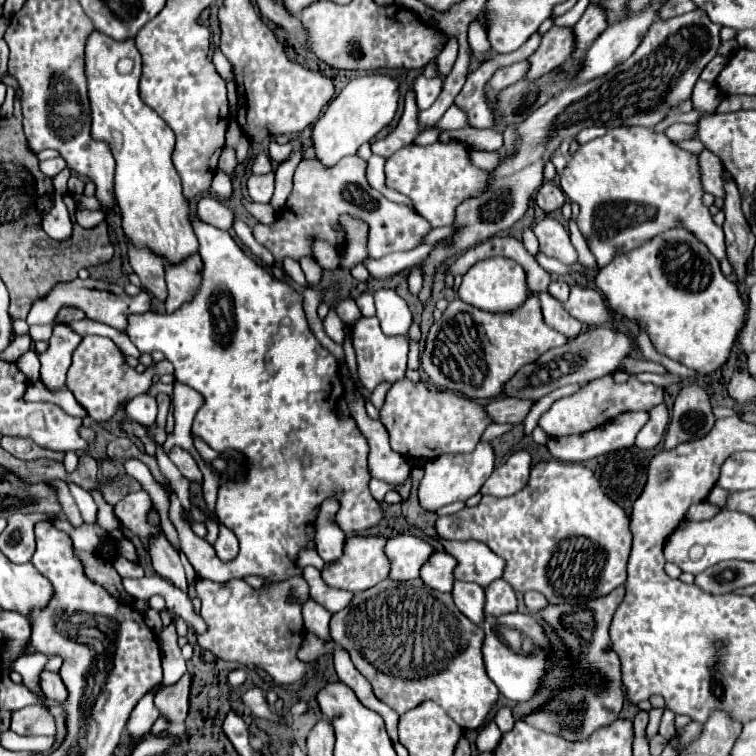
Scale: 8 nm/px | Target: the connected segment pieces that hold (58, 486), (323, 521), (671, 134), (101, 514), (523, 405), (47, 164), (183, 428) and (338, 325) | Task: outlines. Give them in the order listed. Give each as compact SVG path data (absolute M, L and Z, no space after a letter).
M52 480L49 482L56 490L57 499L62 507L62 515L74 527L79 527L83 524L83 519L80 511L72 497L68 485L61 480Z
M336 497L326 499L316 520L315 543L316 550L324 562L334 562L342 556L342 546L344 546L344 532L336 524L336 512L340 506Z
M672 124L664 130L664 134L670 140L688 140L688 138L696 138L696 126L692 124Z
M93 490L91 495L98 507L96 522L107 532L118 528L119 520L114 513L114 507L105 502L98 490Z
M502 398L502 400L492 400L492 402L484 404L484 412L494 424L512 424L514 426L514 424L524 422L532 404L534 402L530 402L530 400Z
M60 156L40 162L40 170L42 170L46 176L54 176L54 174L58 174L62 168L66 168L66 162L64 162L64 158L60 158Z
M174 382L174 392L172 392L172 404L174 404L174 438L176 444L194 452L194 446L190 444L190 426L204 404L204 396L192 390L190 386L182 382Z
M332 306L326 318L323 320L326 334L337 344L342 345L345 340L343 331L344 323L336 313L336 307Z

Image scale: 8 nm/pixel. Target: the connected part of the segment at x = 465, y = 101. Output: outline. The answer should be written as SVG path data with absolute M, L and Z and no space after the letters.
M532 34L526 40L526 44L522 44L516 52L510 52L510 54L496 54L494 52L490 60L486 60L478 70L468 74L464 88L460 90L460 94L454 100L454 104L458 104L458 108L462 108L466 112L468 126L494 128L494 116L490 114L490 108L486 104L486 94L484 94L486 80L490 80L490 76L498 68L526 60L538 48L538 44L540 44L540 34Z

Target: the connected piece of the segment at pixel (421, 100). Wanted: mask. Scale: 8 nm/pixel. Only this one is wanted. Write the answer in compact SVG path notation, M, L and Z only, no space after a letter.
M424 76L414 78L414 92L416 92L416 102L420 110L426 110L432 106L432 102L438 98L442 90L442 82L426 82Z

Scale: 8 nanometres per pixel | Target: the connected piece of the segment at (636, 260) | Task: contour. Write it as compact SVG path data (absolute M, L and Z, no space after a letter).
M682 222L630 252L618 252L606 268L600 268L594 284L604 294L612 314L628 318L648 332L656 352L700 374L710 374L728 360L730 346L746 318L746 304L740 296L738 284L722 274L716 256L690 230L686 230Z

